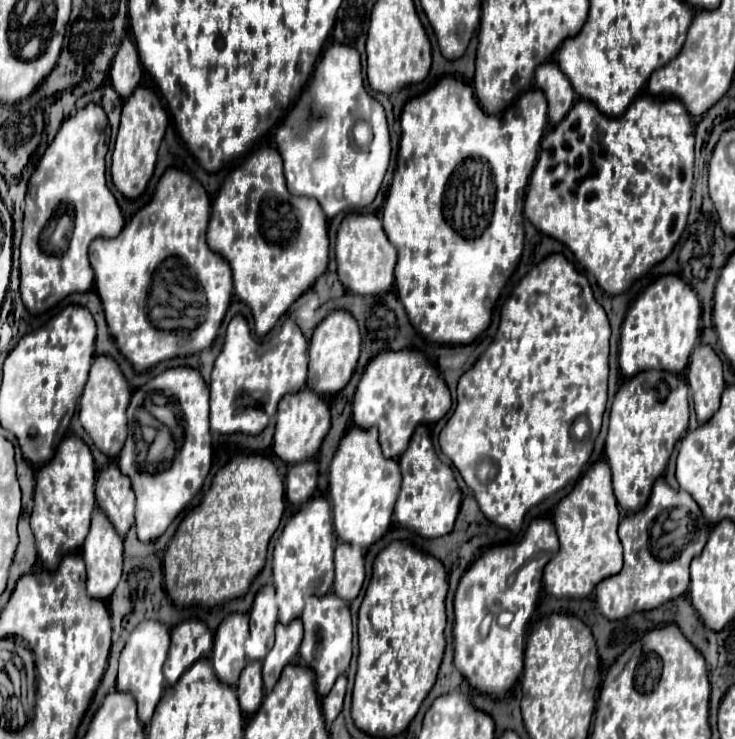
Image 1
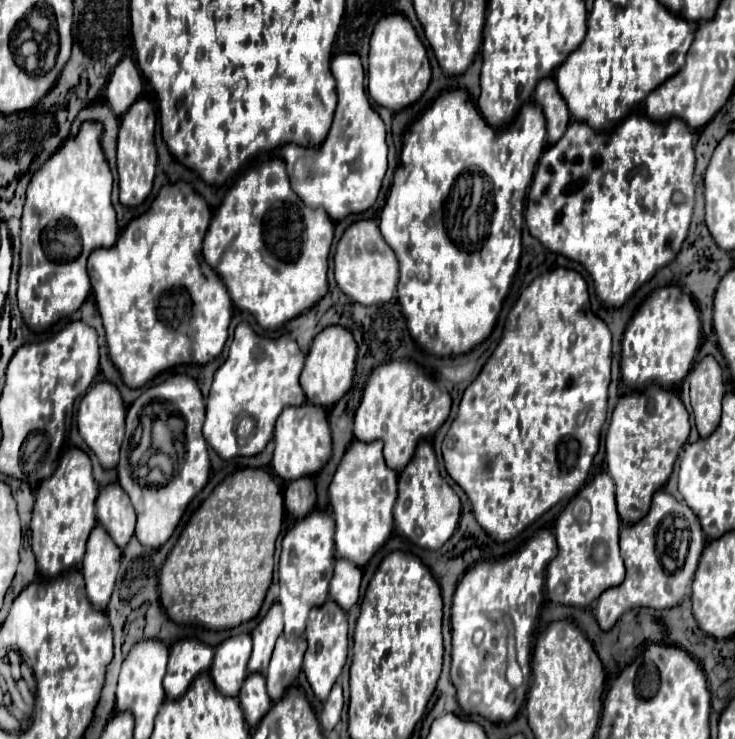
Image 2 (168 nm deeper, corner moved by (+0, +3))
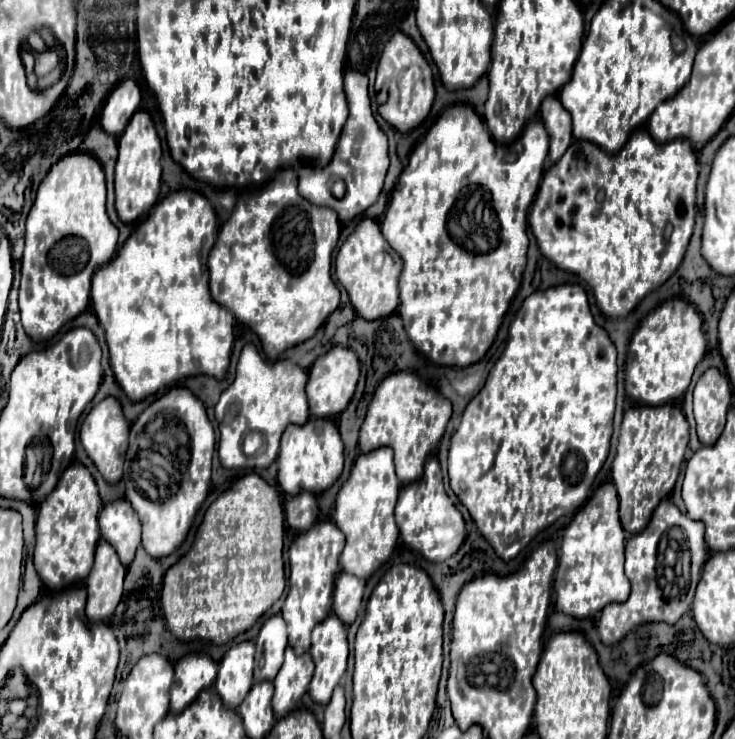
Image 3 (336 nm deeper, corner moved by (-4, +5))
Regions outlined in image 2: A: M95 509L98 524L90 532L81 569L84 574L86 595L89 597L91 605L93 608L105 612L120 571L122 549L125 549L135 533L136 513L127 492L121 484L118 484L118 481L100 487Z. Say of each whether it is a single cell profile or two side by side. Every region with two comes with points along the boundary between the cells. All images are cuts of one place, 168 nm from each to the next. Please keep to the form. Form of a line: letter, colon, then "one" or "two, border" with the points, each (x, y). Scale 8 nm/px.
A: two, border (98, 524), (109, 536), (121, 549)

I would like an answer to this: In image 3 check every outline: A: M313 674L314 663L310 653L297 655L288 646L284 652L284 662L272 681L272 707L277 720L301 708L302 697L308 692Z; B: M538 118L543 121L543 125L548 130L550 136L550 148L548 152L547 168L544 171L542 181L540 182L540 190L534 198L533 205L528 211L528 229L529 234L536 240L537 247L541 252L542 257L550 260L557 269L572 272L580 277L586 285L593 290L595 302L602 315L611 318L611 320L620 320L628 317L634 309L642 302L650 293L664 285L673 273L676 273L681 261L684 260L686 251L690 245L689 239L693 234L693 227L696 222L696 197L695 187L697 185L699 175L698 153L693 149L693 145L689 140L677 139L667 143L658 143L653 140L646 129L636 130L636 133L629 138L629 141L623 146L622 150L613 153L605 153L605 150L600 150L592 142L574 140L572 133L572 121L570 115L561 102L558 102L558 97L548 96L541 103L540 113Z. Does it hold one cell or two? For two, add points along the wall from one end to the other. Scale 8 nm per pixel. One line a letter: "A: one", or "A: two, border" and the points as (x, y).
A: one
B: two, border (574, 140), (564, 151), (564, 154), (554, 164), (549, 166)

